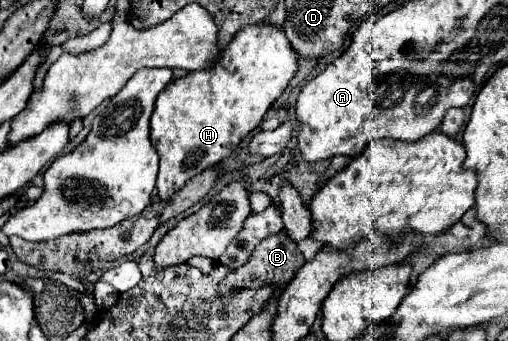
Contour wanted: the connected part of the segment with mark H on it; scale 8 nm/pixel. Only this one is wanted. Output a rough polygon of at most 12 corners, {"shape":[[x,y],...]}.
{"shape":[[244,26],[158,94],[158,196],[226,160],[296,70],[282,26]]}

